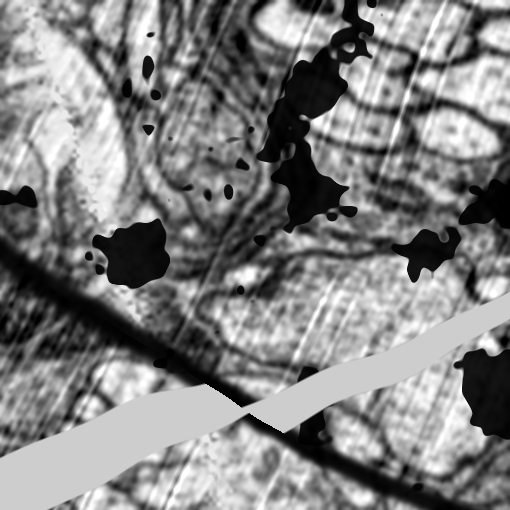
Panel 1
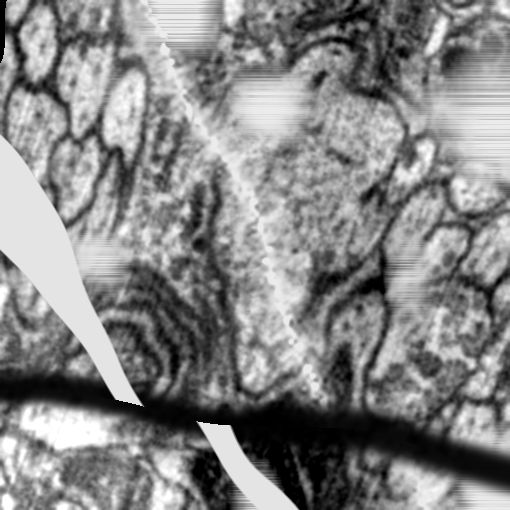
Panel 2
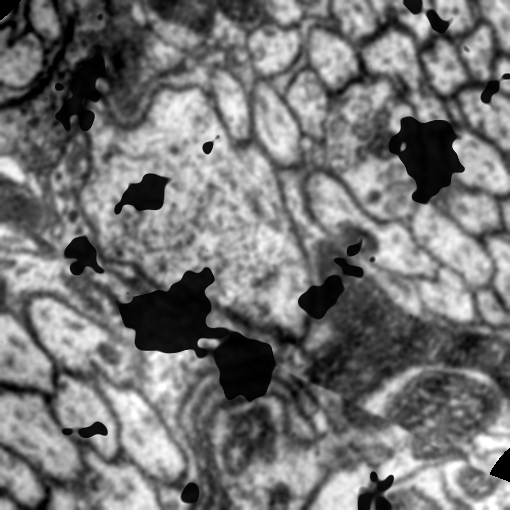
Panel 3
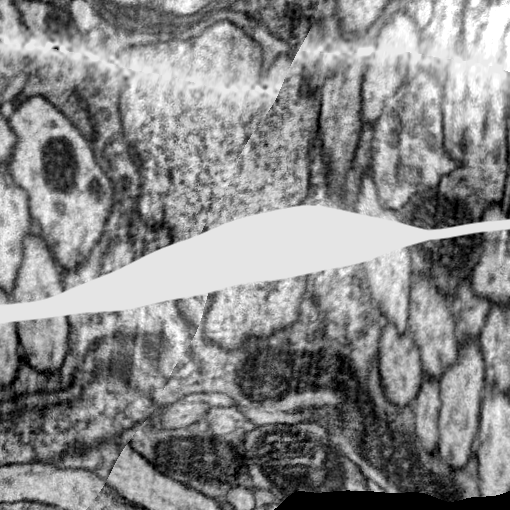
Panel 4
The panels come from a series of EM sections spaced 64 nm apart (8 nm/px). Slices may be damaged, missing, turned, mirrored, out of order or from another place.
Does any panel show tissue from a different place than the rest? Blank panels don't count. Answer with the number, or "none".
none

